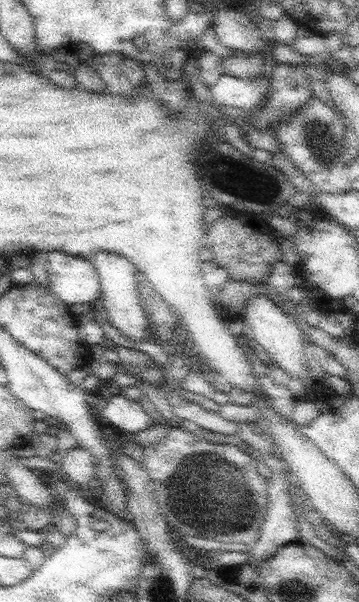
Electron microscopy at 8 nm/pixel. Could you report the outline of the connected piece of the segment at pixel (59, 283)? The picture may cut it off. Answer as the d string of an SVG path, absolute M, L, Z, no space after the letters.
M51 251L47 267L49 289L66 305L95 304L101 299L101 283L95 265L84 257Z

